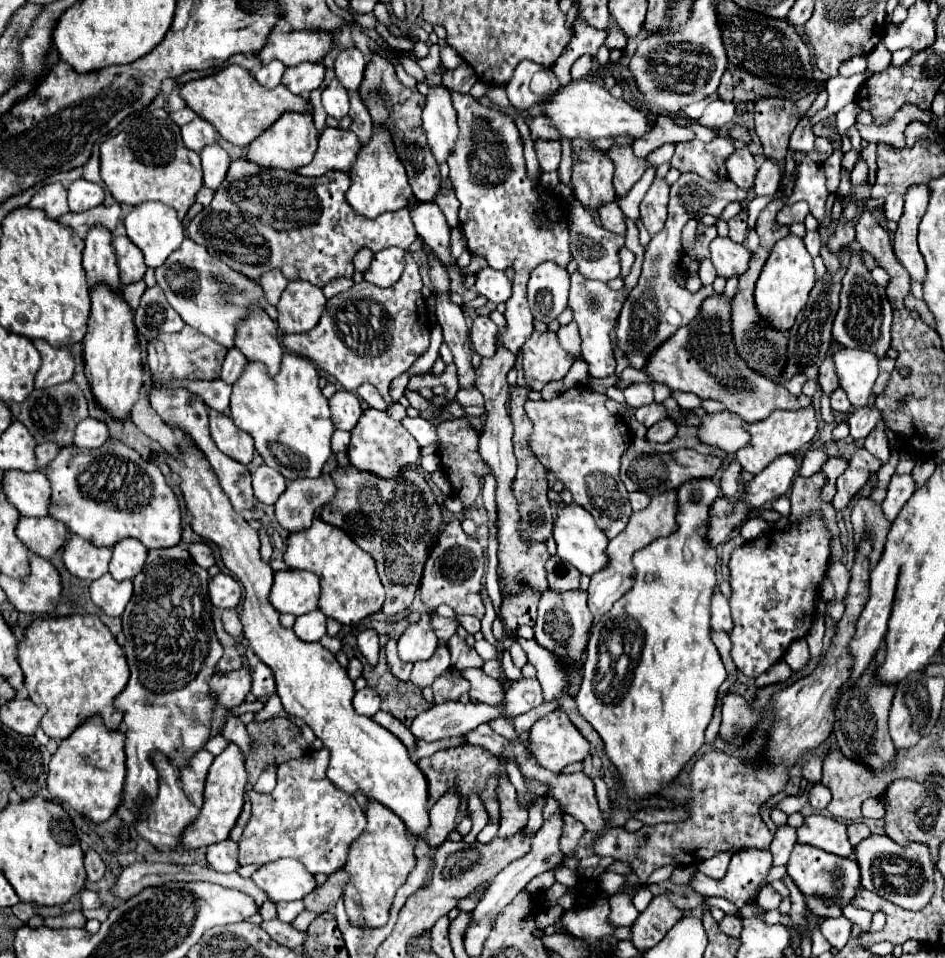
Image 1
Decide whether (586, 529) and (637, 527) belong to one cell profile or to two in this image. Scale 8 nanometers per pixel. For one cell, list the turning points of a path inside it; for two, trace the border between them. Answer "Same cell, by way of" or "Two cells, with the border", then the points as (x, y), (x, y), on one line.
Two cells, with the border (591, 576), (593, 576), (596, 572), (602, 571), (607, 566), (608, 559), (606, 554), (606, 548), (610, 540)

